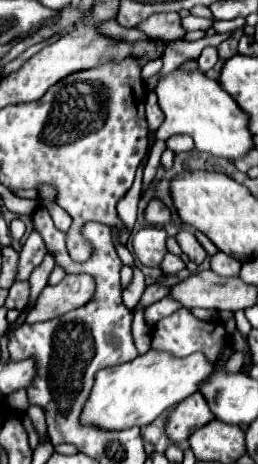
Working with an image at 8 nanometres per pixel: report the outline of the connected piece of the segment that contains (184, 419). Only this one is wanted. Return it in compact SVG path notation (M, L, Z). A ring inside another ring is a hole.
M196 392L192 396L188 396L186 400L182 400L170 412L168 424L166 424L166 434L172 442L184 444L198 428L206 426L212 420L214 420L214 416L206 404L206 398L200 392Z

